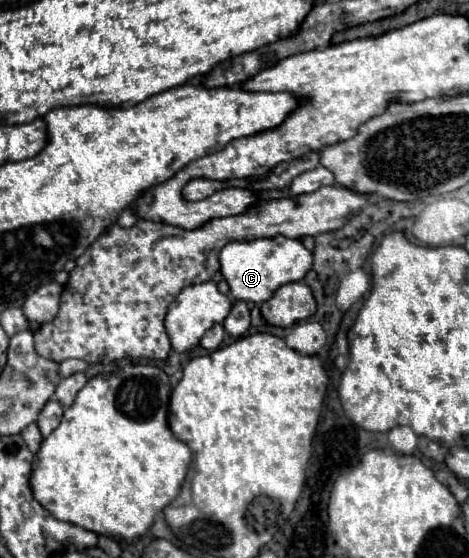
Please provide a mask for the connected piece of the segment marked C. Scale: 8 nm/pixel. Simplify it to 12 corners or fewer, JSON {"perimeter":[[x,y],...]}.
{"perimeter":[[301,241],[227,243],[221,275],[239,301],[263,303],[301,281],[313,255]]}

